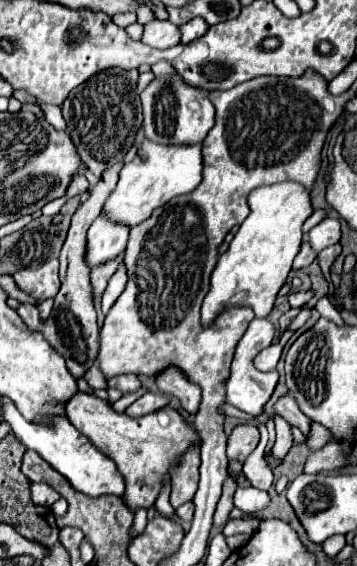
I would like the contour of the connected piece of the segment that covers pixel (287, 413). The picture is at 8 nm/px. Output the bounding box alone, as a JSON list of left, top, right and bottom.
[274,393,310,435]

